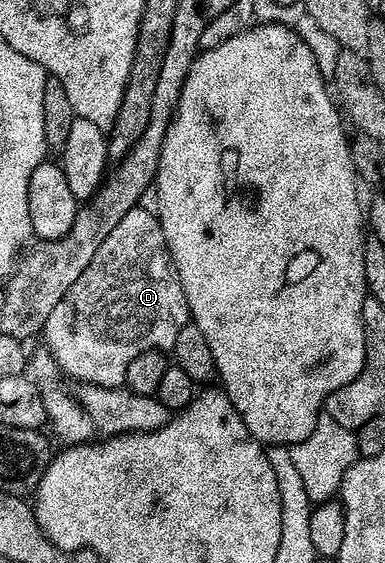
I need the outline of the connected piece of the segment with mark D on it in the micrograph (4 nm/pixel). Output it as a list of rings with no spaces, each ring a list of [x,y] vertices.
[[[140,206],[129,210],[117,226],[97,246],[93,262],[85,266],[81,278],[69,286],[65,298],[53,306],[53,314],[45,322],[41,340],[51,351],[64,377],[72,376],[79,384],[96,384],[106,388],[117,388],[123,384],[129,362],[142,352],[169,350],[177,342],[177,334],[189,323],[187,299],[181,290],[179,276],[171,264],[171,255],[161,230],[161,222],[154,211],[146,212]]]

